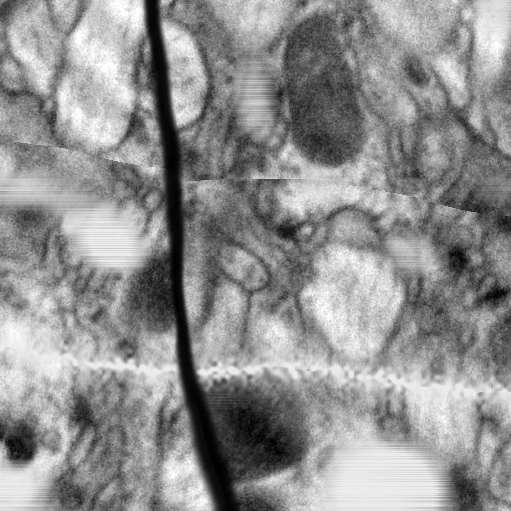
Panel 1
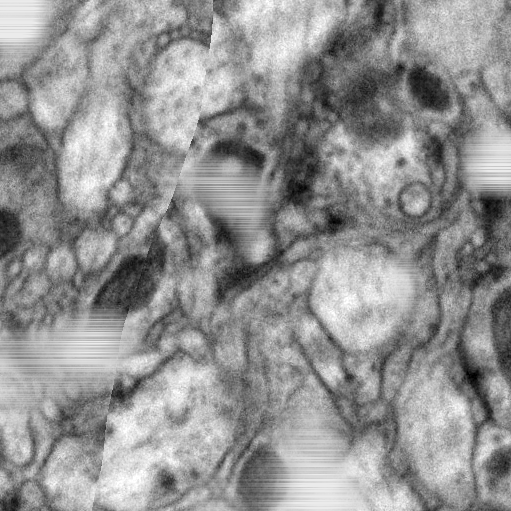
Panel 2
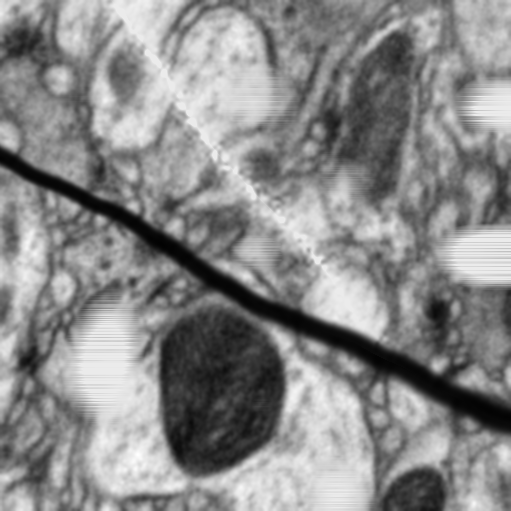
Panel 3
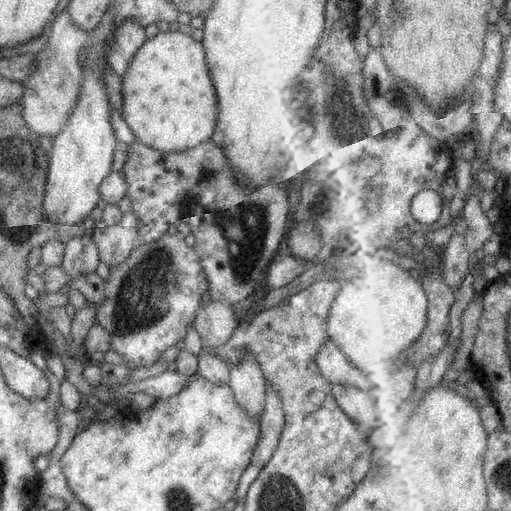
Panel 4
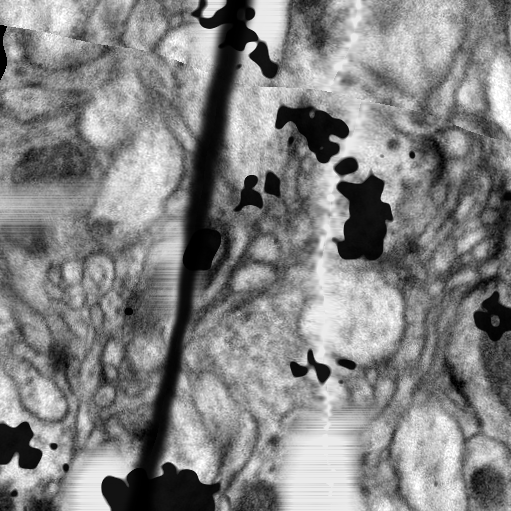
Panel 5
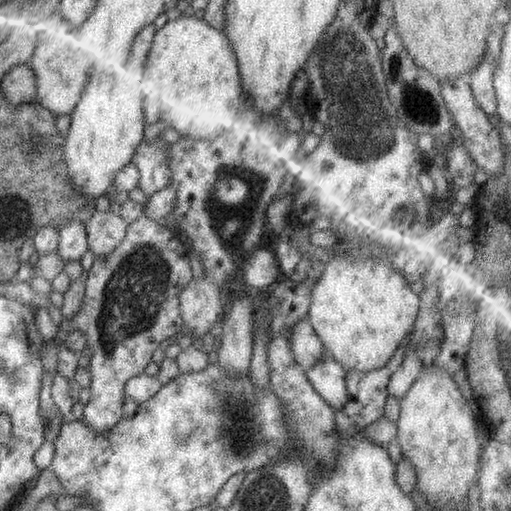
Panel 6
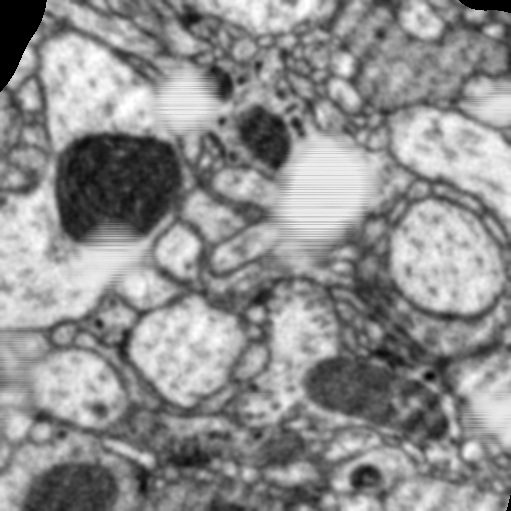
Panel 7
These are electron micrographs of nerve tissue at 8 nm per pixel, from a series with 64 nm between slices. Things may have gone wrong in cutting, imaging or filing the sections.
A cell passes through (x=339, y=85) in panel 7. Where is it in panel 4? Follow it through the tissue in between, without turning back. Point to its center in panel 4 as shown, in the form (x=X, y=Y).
(x=80, y=258)

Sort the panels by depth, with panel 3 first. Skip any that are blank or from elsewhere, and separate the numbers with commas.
3, 7, 1, 6, 2, 4, 5

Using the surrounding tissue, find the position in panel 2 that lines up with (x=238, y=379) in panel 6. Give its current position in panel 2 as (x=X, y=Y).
(x=234, y=357)

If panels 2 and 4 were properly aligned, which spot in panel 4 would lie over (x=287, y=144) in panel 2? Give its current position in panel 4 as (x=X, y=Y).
(x=272, y=173)

